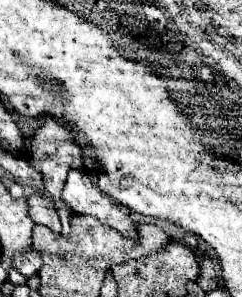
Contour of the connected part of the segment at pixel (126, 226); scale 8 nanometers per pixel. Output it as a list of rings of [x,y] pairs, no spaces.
[[[70,170],[66,178],[66,186],[62,190],[62,200],[76,214],[96,216],[102,224],[118,230],[124,238],[138,238],[132,218],[122,210],[120,204],[112,202],[108,194],[104,194],[98,186],[90,182],[90,178],[80,176],[80,170]]]

